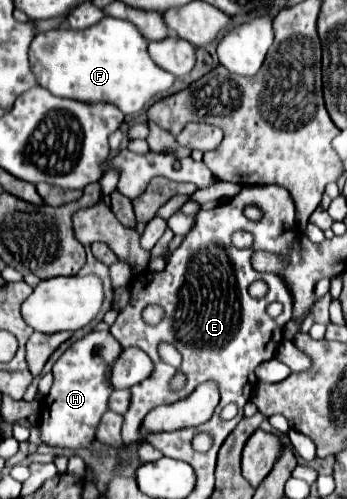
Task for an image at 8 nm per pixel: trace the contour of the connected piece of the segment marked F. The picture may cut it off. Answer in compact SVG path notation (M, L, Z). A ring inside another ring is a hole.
M105 16L95 26L79 32L71 28L39 32L29 46L29 62L37 82L55 96L87 104L109 102L123 114L137 114L175 82L173 74L157 68L149 58L147 44L137 26Z

